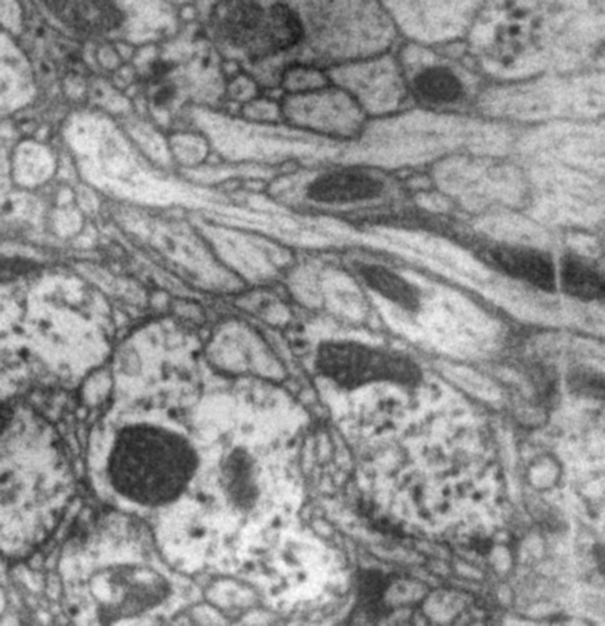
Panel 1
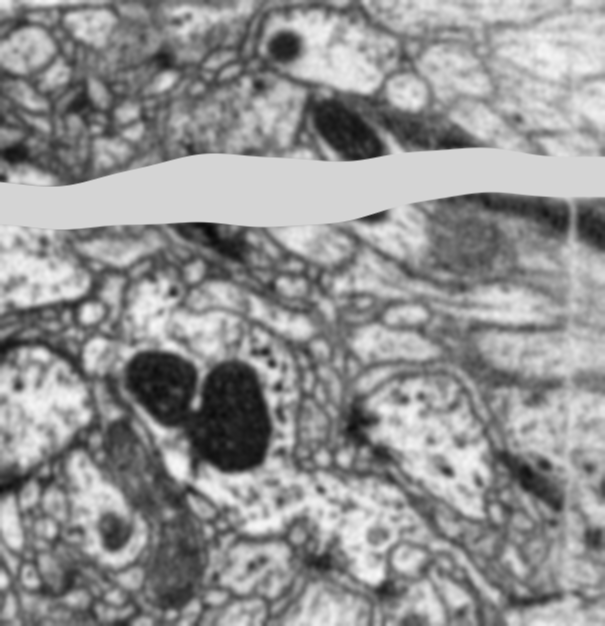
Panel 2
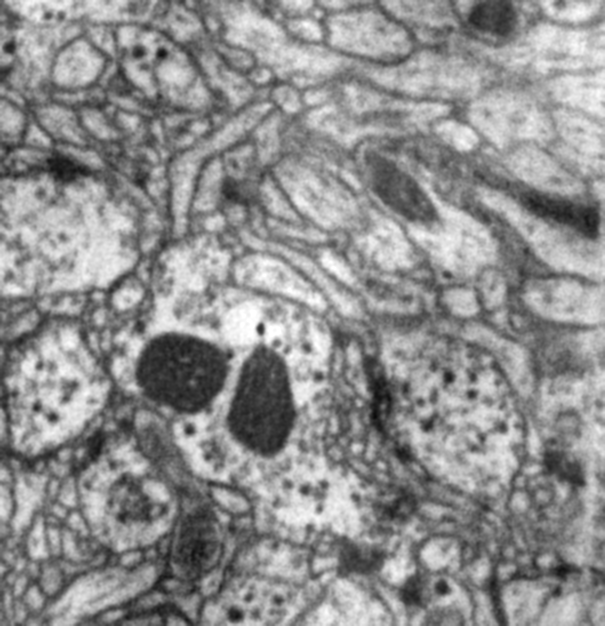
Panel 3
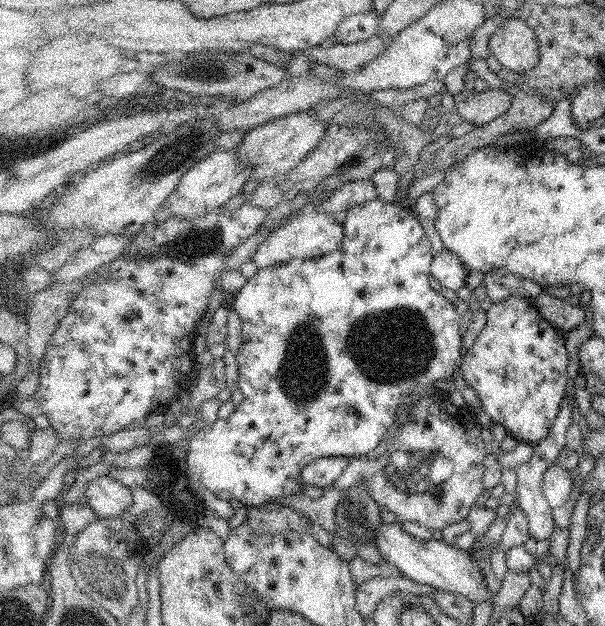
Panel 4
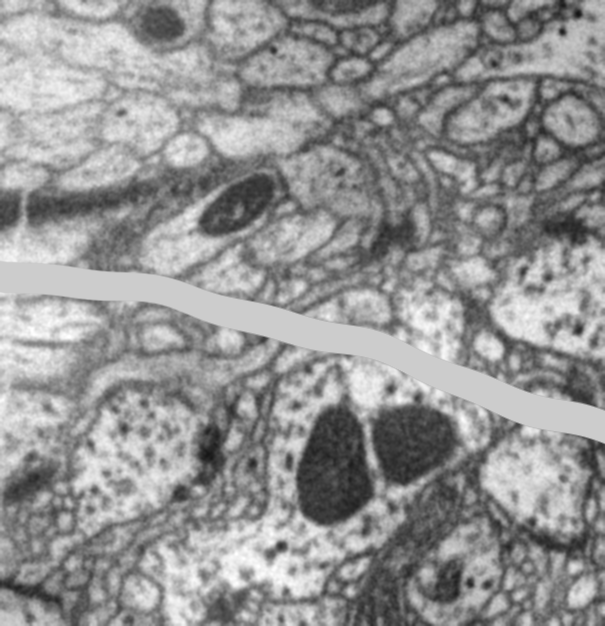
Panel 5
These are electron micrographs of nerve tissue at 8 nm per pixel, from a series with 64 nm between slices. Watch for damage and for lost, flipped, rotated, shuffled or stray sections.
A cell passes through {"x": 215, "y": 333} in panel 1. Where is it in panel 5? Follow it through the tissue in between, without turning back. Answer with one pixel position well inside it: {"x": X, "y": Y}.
{"x": 360, "y": 305}

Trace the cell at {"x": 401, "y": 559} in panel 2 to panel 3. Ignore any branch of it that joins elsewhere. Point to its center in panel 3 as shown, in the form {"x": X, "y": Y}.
{"x": 441, "y": 555}

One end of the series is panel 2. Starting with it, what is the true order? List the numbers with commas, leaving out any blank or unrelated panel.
2, 5, 3, 4, 1

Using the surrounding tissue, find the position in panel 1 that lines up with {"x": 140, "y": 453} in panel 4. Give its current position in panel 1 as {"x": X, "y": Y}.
{"x": 404, "y": 570}

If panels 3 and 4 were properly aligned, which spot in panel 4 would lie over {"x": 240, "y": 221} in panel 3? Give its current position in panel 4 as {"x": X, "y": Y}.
{"x": 345, "y": 189}

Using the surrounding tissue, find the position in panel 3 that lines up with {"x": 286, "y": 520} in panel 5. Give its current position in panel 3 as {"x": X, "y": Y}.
{"x": 300, "y": 460}

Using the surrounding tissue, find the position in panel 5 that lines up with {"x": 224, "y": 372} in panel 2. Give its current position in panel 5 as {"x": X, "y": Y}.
{"x": 348, "y": 419}

